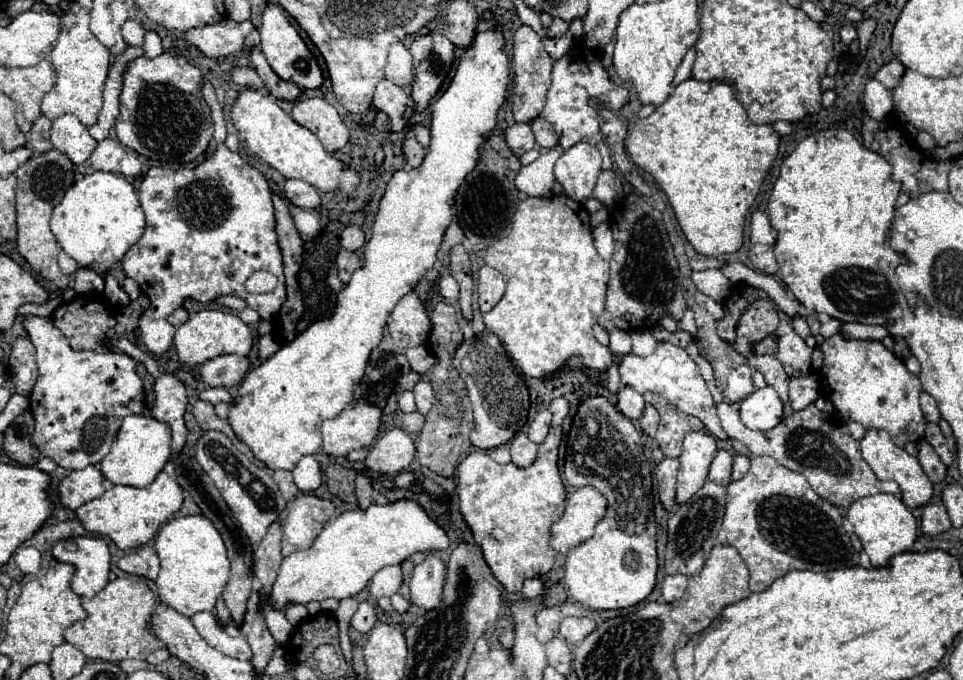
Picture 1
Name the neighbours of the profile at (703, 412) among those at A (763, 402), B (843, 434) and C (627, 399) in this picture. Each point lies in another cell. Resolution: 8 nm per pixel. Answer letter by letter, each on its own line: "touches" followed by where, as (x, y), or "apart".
A: apart
B: touches (723, 429)
C: touches (633, 387)

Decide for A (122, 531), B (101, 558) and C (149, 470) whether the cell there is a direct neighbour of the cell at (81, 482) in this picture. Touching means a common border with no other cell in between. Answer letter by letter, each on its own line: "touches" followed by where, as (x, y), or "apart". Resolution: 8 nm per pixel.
A: touches (92, 499)
B: apart
C: touches (102, 475)

